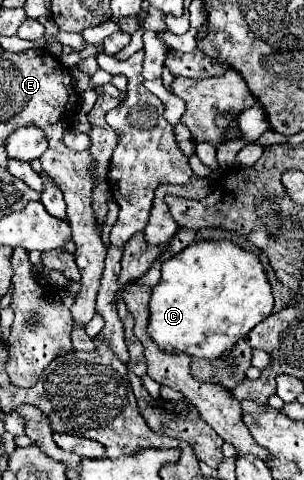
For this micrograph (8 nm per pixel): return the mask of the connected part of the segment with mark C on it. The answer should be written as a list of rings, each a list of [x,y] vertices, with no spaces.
[[[200,240],[186,250],[166,260],[162,266],[162,278],[152,288],[148,304],[148,336],[166,354],[186,354],[194,358],[218,360],[230,354],[234,344],[244,338],[256,324],[272,314],[272,288],[260,260],[234,246],[230,240]]]

